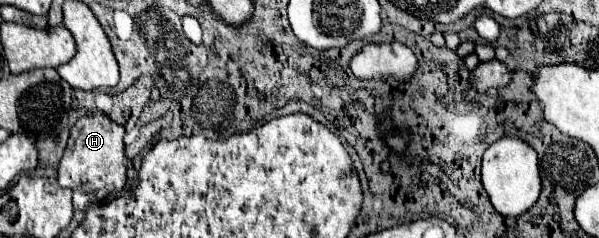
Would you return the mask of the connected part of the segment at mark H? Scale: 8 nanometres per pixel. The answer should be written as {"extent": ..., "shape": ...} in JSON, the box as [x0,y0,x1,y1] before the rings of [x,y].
{"extent":[59,113,127,211],"shape":[[[91,113],[71,127],[67,149],[59,163],[59,187],[73,191],[75,209],[83,211],[91,203],[103,201],[107,195],[127,185],[127,157],[123,145],[125,129],[111,121],[105,113]]]}

